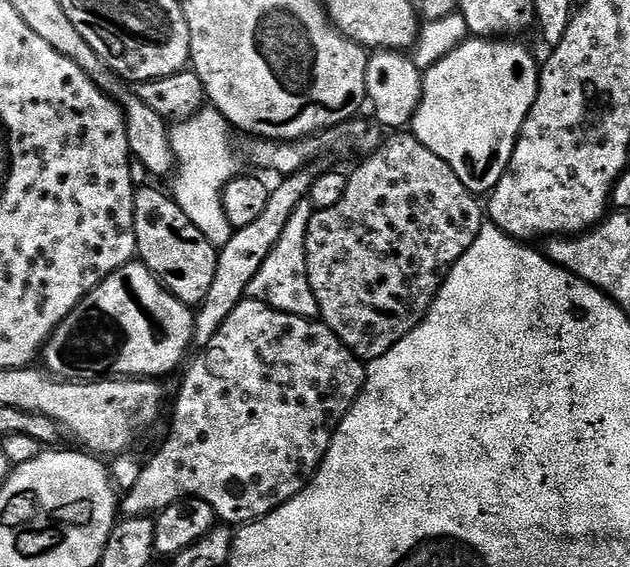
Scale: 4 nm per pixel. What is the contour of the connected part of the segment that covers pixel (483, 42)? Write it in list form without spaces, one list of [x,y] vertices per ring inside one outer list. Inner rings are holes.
[[[473,37],[447,59],[424,70],[421,101],[413,112],[411,132],[459,175],[474,195],[488,195],[503,179],[523,123],[537,98],[539,61],[517,39]]]

